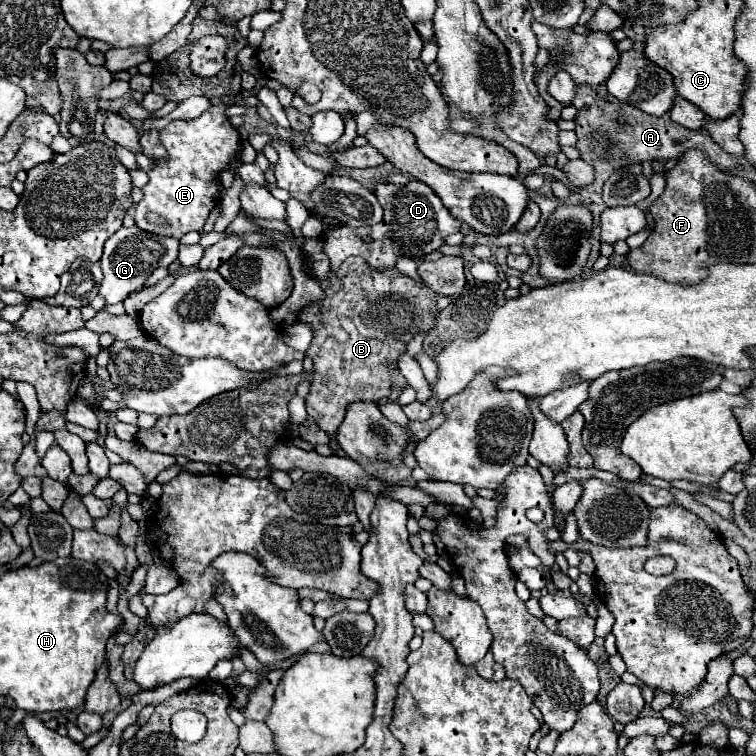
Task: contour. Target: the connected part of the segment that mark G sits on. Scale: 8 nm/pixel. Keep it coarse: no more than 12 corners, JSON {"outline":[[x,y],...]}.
{"outline":[[120,227],[100,259],[106,303],[122,303],[178,239]]}

